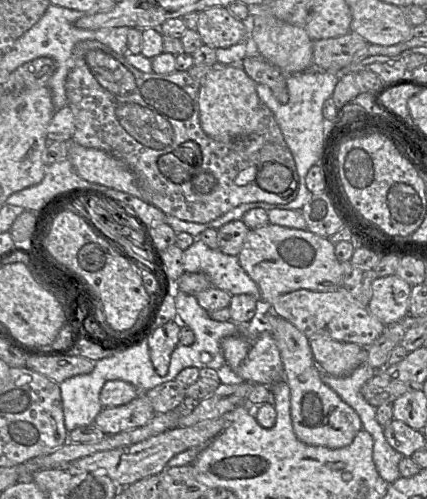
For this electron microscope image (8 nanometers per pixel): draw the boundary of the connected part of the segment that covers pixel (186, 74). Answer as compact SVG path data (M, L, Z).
M80 41L73 49L73 67L65 83L67 104L75 120L72 142L102 150L125 163L136 176L138 187L142 191L142 200L156 206L166 215L183 221L208 223L245 203L292 202L293 191L275 195L262 190L255 180L242 186L235 183L235 178L242 170L257 167L258 172L267 161L281 163L288 167L291 173L297 169L275 116L265 104L260 101L258 126L246 137L220 142L209 137L202 129L199 117L199 90L205 77L220 66L228 65L218 62L214 65L194 64L188 70L176 70L169 74L145 73L98 41Z

